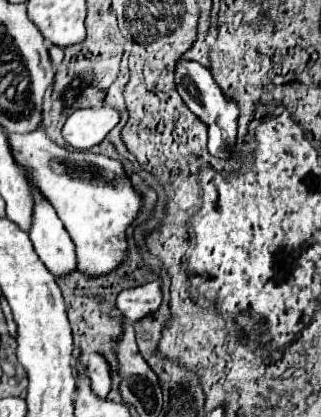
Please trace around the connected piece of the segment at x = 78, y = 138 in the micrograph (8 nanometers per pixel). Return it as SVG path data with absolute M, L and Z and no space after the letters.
M108 104L76 110L64 124L62 136L76 150L90 150L100 144L120 122L120 112Z

